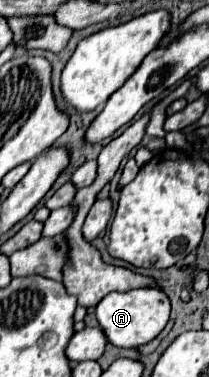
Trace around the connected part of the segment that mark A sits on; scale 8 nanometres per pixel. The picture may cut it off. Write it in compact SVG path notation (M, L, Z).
M130 289L126 293L110 293L96 305L98 327L108 343L124 349L136 349L146 345L166 327L170 319L170 299L158 289Z

